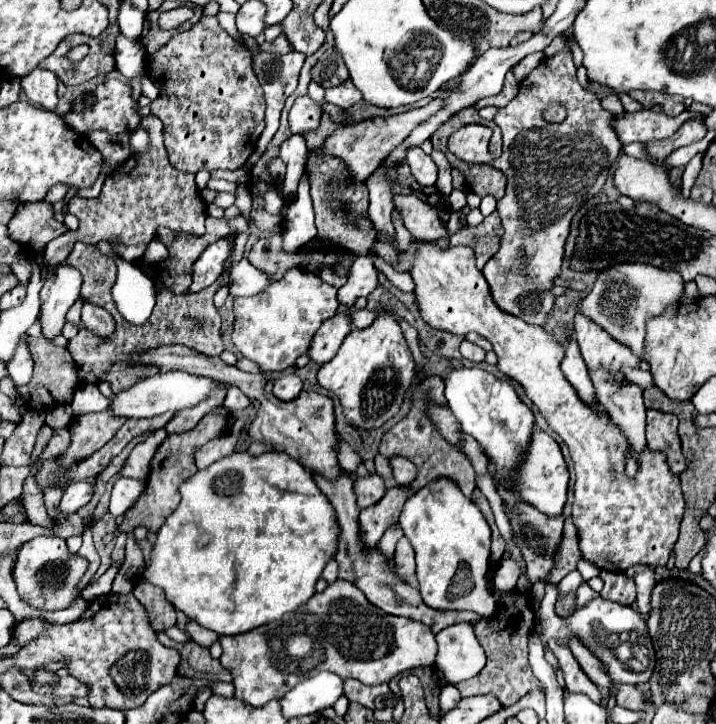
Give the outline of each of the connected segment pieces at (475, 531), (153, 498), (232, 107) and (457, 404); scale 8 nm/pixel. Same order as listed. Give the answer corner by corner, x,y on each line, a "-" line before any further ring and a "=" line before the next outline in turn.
435,480
429,486
417,490
411,498
407,498
399,524
411,546
415,548
417,558
417,582
423,602
435,610
471,610
479,616
495,614
495,598
489,592
487,572
489,572
489,554
491,554
491,530
485,522
481,510
459,492
457,484
451,480
=
203,416
201,422
185,432
185,434
169,434
165,438
165,442
157,448
153,460
151,460
151,472
149,472
149,482
147,482
147,490
145,490
145,496
139,498
139,502
123,516
125,520
121,522
121,530
127,532
127,530
133,530
135,526
139,524
145,524
149,530
157,532
161,528
161,524
167,520
167,516
177,508
181,496
179,496
179,484
183,480
187,480
197,468
195,468
195,462
193,462
193,452
203,446
205,442
213,440
213,438
219,438
221,436
221,430
225,426
225,420
219,418
219,416
=
215,16
201,18
191,30
175,34
155,54
149,54
147,72
151,82
159,88
159,98
151,102
151,112
165,124
165,148
173,168
197,174
199,170
237,170
247,162
265,128
265,98
251,68
249,50
233,40
219,26
=
475,366
447,368
443,380
445,380
447,406
457,416
461,430
465,434
471,434
481,444
487,458
497,466
495,484
501,484
499,478
509,476
513,468
521,462
523,452
527,450
531,432
535,428
533,412
521,402
521,398
517,396
517,392
509,382
495,378
483,368
475,368

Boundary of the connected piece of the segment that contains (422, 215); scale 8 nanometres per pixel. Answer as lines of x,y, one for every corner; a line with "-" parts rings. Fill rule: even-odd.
415,194
395,196
395,210
401,214
403,226
415,240
431,242
447,236
447,226
439,220
439,212
423,204

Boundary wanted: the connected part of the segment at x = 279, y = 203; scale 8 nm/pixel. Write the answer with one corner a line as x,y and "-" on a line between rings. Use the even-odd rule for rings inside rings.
269,190
269,192
265,194
265,204
263,204
263,208
265,208
269,214
281,214
281,210
283,210
283,198
281,198
279,190

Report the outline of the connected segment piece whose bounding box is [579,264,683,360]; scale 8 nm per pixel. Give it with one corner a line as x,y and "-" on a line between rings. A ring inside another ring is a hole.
617,264
617,266
609,268
607,272
599,272
593,290
581,300
579,312
585,314
587,318
591,318
593,322
597,322
615,340
629,346
643,360
645,322
659,316
667,308
667,304
677,304
681,294
683,294
683,278
677,272
661,270
651,264
-
611,280
623,280
623,284
631,284
631,288
635,288
635,300
631,300
631,308
627,308
627,328
619,328
619,324
615,324
615,320
611,320
611,316
603,316
603,304
599,304
599,300
603,300
603,288
607,288
607,284
611,284

